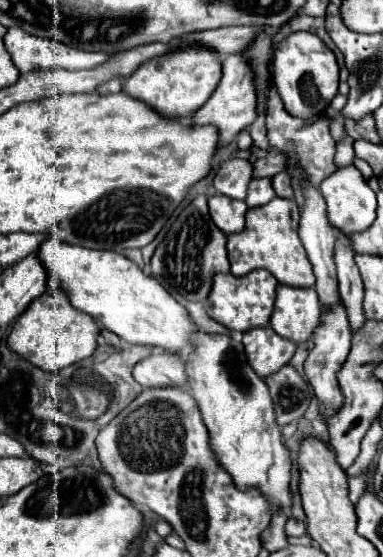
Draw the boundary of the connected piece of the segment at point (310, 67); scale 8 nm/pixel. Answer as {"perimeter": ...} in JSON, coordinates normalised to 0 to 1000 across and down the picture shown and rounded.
{"perimeter":[[[804,56],[757,59],[721,81],[710,95],[710,135],[742,192],[752,203],[778,206],[799,217],[830,199],[836,206],[851,203],[862,181],[883,167],[883,127],[888,124],[877,99],[846,81],[836,66]]]}

